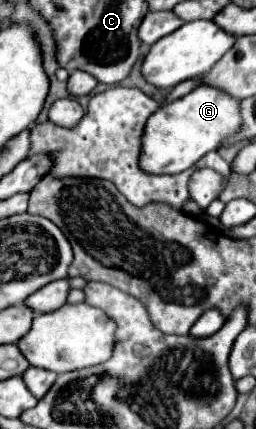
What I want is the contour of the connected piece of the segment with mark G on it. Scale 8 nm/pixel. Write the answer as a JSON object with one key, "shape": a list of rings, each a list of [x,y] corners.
{"shape":[[[198,86],[190,94],[158,108],[146,122],[138,166],[146,174],[178,174],[194,166],[206,152],[216,150],[218,144],[240,130],[240,102],[228,98],[216,88]]]}

